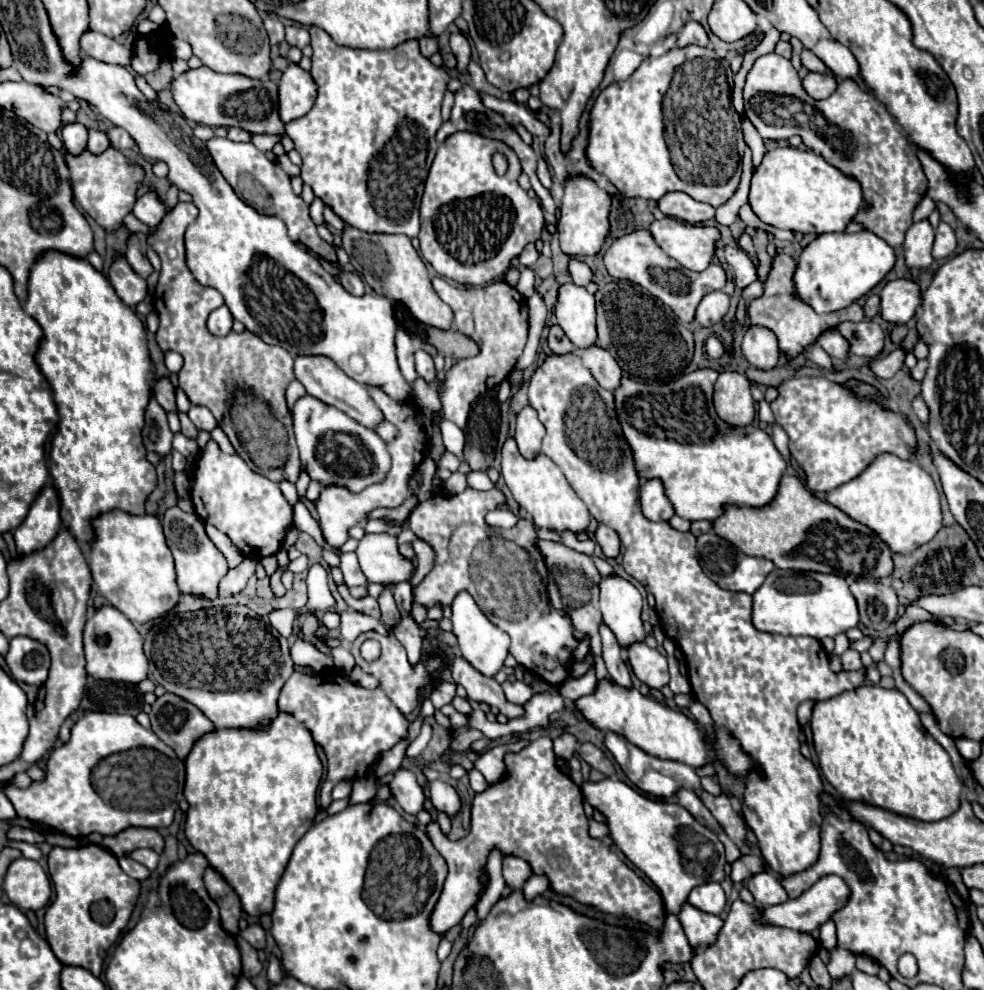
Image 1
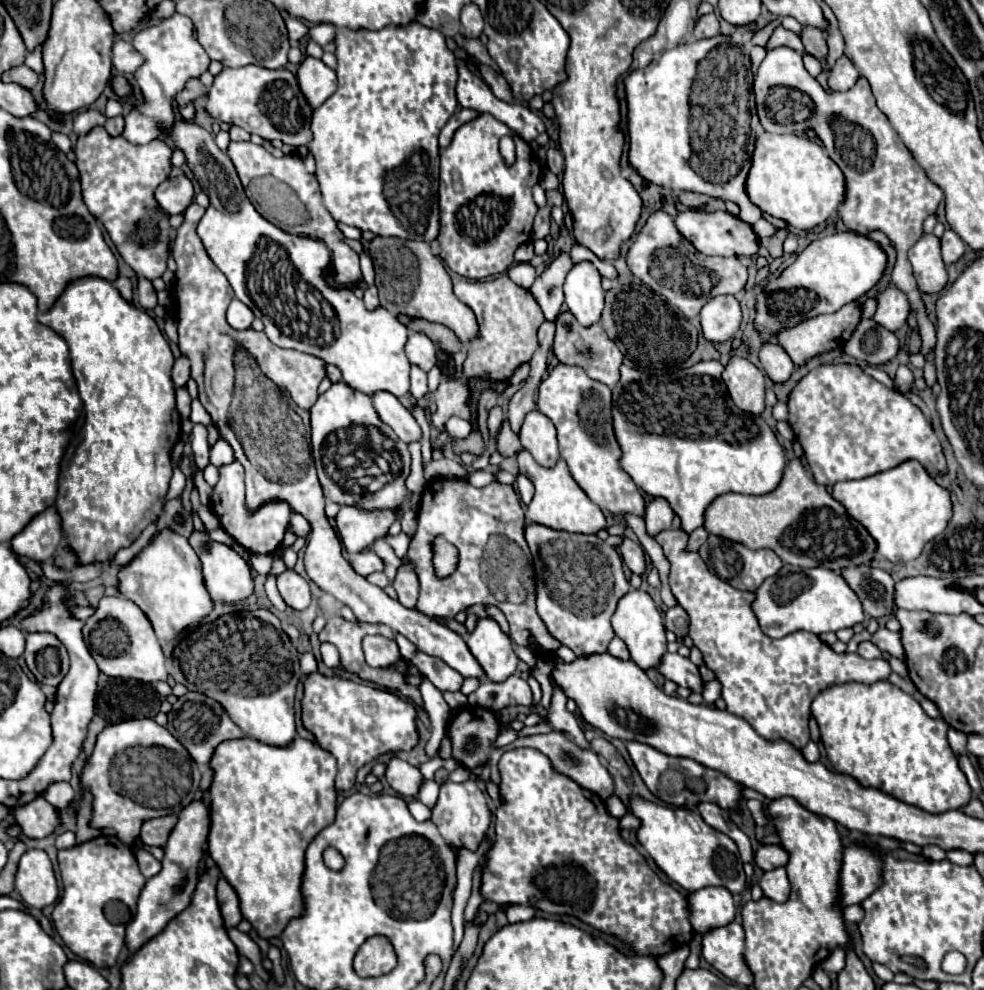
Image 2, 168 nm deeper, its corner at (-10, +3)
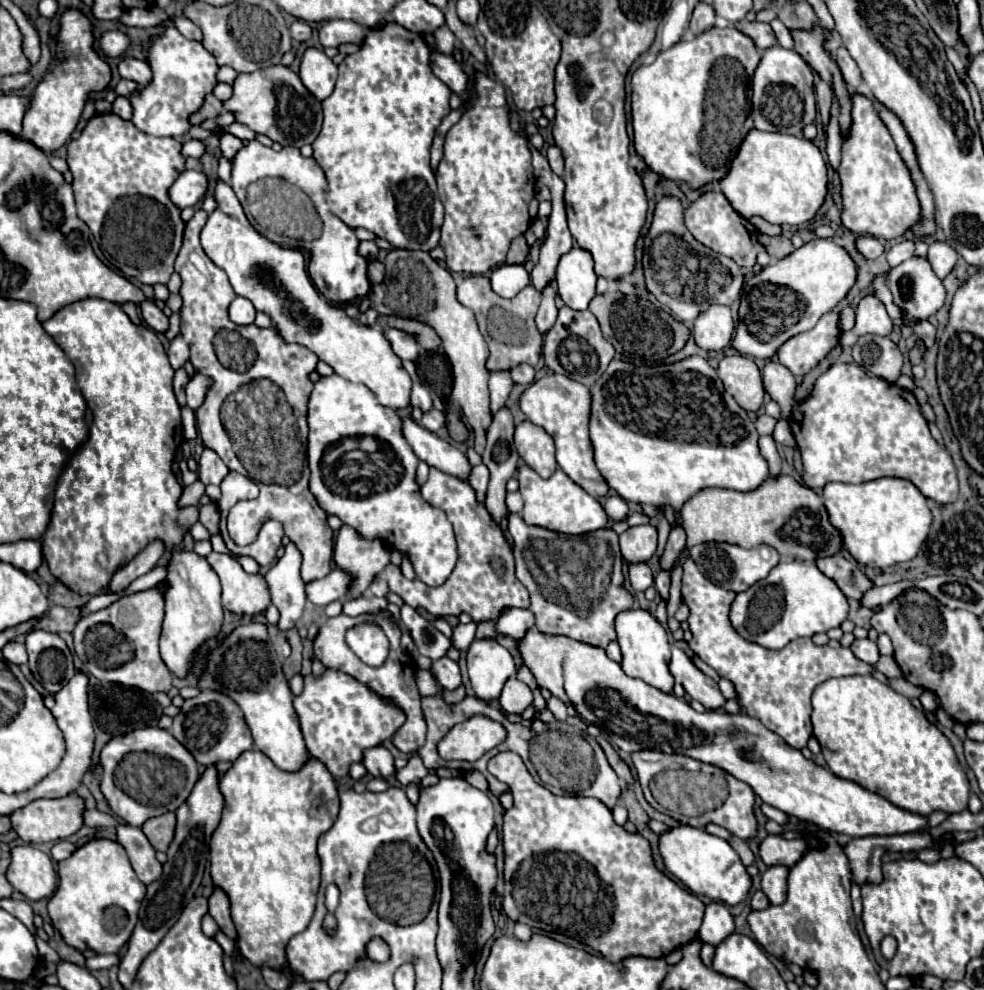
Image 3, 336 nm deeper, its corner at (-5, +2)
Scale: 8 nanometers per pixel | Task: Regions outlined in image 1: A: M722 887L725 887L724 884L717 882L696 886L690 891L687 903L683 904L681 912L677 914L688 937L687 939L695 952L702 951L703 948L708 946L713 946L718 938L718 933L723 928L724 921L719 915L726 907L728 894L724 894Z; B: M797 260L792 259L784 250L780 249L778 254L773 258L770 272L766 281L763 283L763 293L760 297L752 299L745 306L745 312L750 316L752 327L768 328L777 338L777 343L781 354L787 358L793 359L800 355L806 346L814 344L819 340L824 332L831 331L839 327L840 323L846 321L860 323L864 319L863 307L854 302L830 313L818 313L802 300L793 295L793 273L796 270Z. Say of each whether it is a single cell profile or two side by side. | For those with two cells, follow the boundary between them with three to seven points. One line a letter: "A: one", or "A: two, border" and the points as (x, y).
A: two, border (687, 903), (701, 911), (718, 916)
B: one

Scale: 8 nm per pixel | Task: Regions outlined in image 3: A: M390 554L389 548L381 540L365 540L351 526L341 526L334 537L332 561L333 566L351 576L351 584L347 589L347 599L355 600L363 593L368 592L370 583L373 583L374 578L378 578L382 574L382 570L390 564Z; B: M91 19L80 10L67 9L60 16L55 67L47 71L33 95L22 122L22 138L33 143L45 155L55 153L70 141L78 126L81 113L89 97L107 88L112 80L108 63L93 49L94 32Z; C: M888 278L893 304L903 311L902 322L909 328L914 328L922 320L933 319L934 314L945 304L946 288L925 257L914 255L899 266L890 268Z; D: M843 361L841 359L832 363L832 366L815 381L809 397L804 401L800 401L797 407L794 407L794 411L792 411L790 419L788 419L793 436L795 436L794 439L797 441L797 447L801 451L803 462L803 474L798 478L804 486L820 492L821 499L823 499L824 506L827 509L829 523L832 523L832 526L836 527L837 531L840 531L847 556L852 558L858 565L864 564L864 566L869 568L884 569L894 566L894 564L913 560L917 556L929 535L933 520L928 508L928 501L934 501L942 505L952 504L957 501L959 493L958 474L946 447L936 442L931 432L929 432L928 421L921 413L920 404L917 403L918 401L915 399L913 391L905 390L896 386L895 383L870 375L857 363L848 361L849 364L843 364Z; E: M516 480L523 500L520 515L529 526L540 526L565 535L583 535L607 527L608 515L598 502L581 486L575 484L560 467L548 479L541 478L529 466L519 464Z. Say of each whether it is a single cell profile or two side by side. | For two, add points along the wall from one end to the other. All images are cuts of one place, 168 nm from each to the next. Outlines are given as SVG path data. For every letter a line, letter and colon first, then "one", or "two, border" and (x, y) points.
A: one
B: one
C: one
D: two, border (820, 492), (829, 481), (861, 483), (877, 477), (892, 476), (908, 479), (928, 500)
E: one

